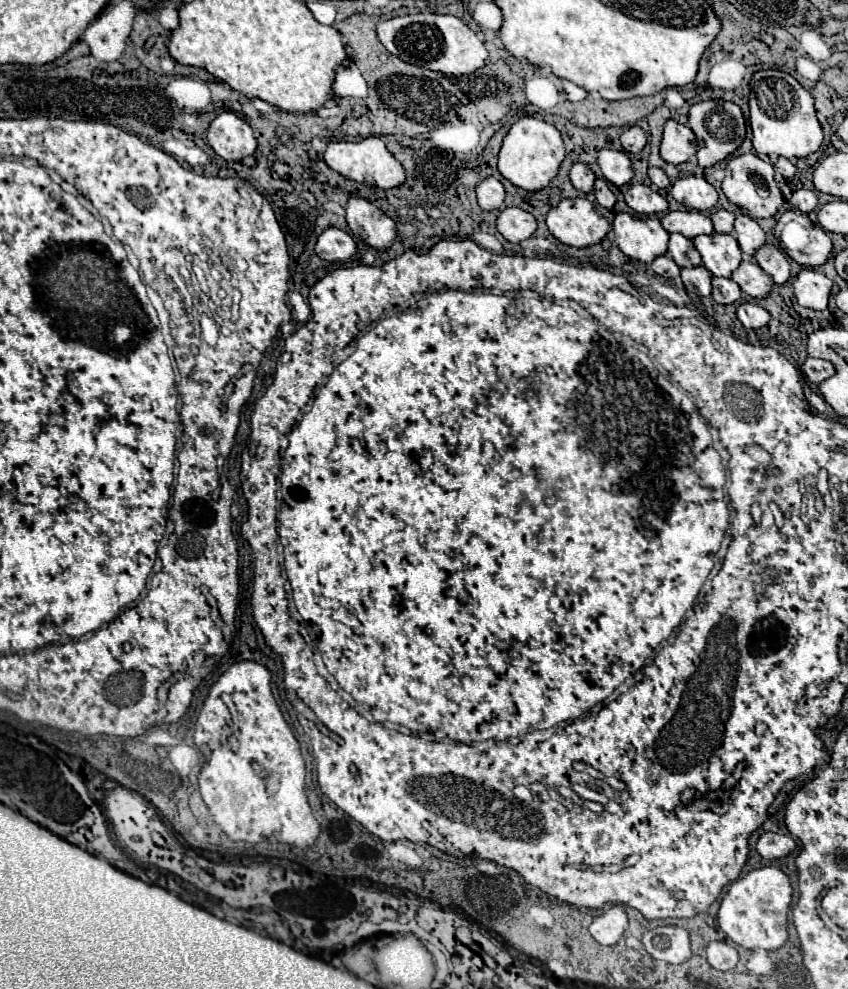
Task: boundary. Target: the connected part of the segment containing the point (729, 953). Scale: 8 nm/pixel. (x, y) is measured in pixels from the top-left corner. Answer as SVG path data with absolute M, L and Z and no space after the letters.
M712 942L712 944L708 944L706 954L708 954L708 964L714 970L728 972L728 970L734 970L736 964L738 964L736 948L726 944L726 942Z

